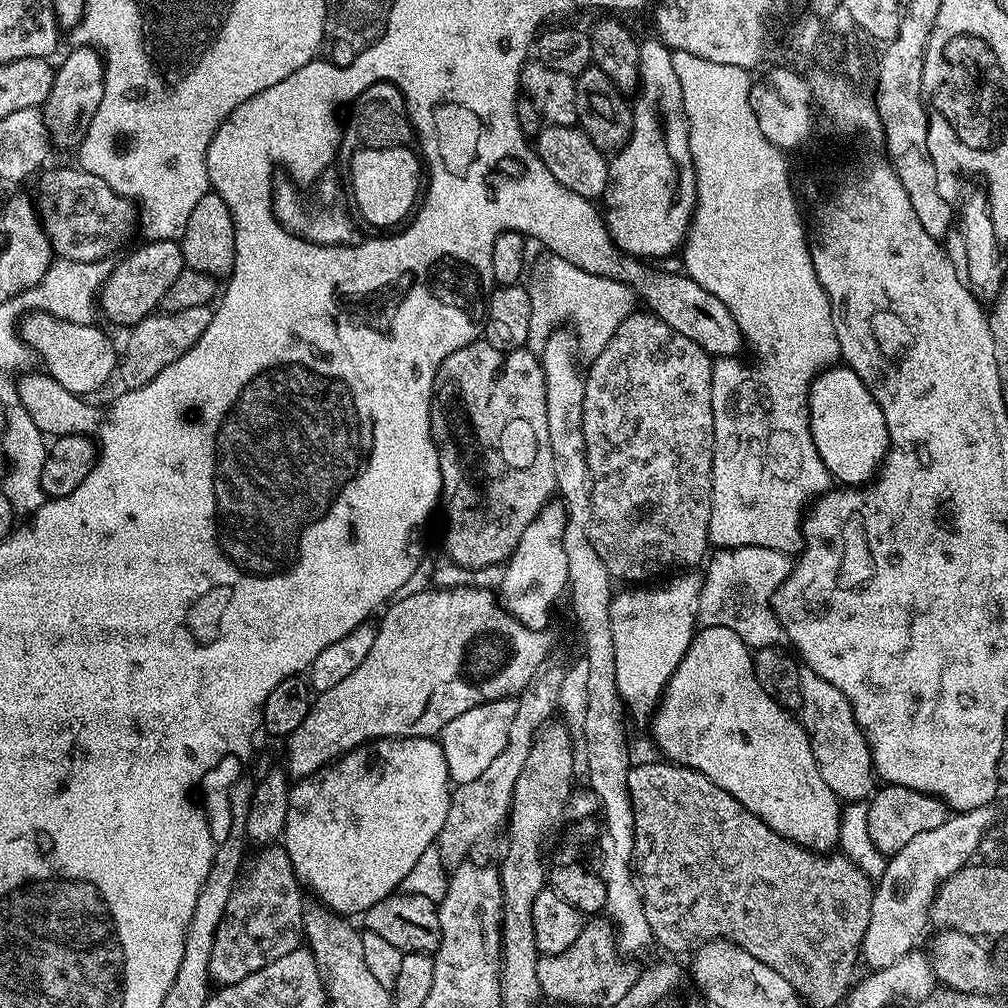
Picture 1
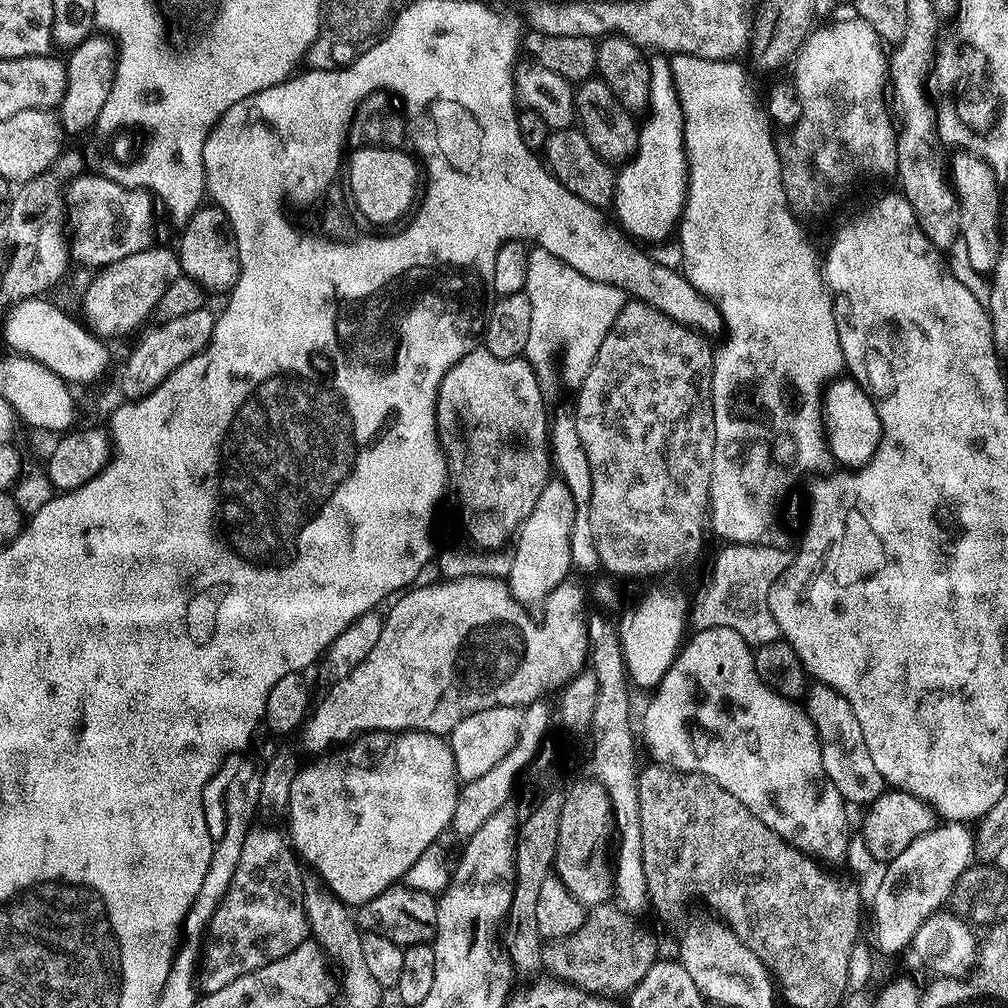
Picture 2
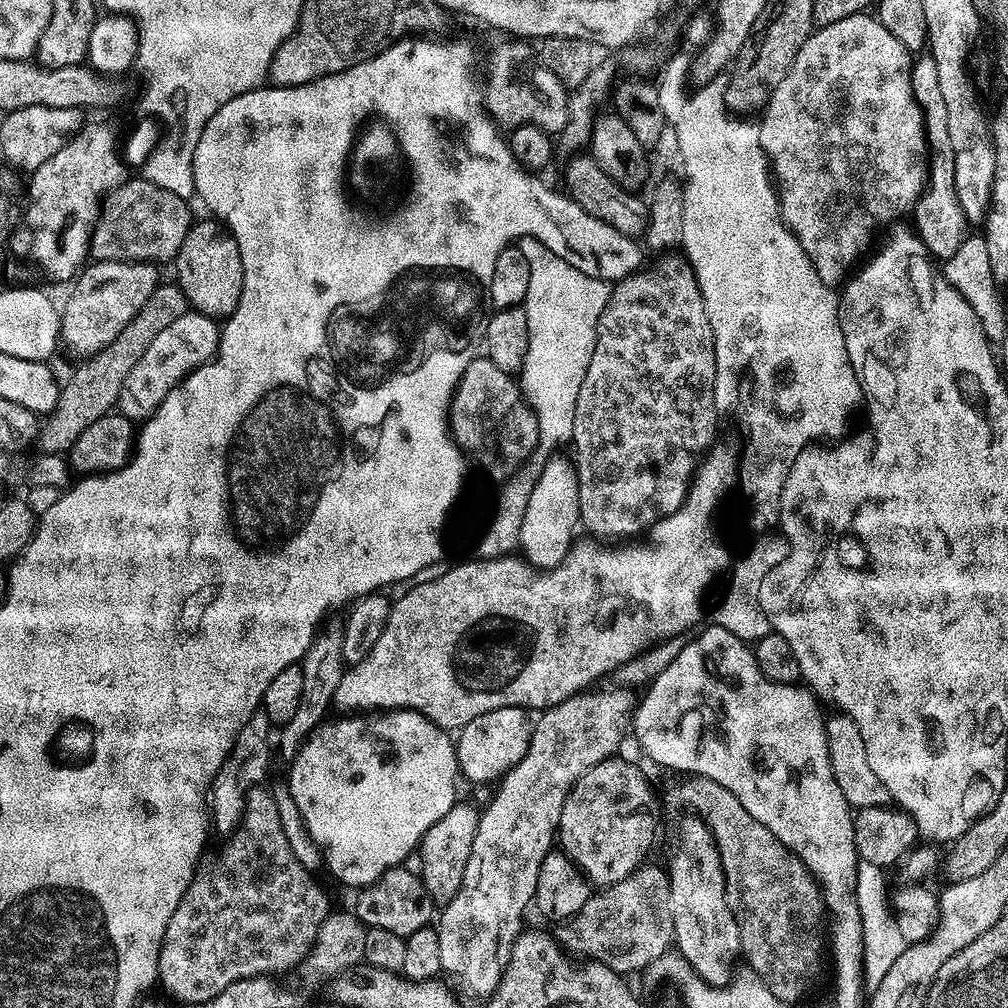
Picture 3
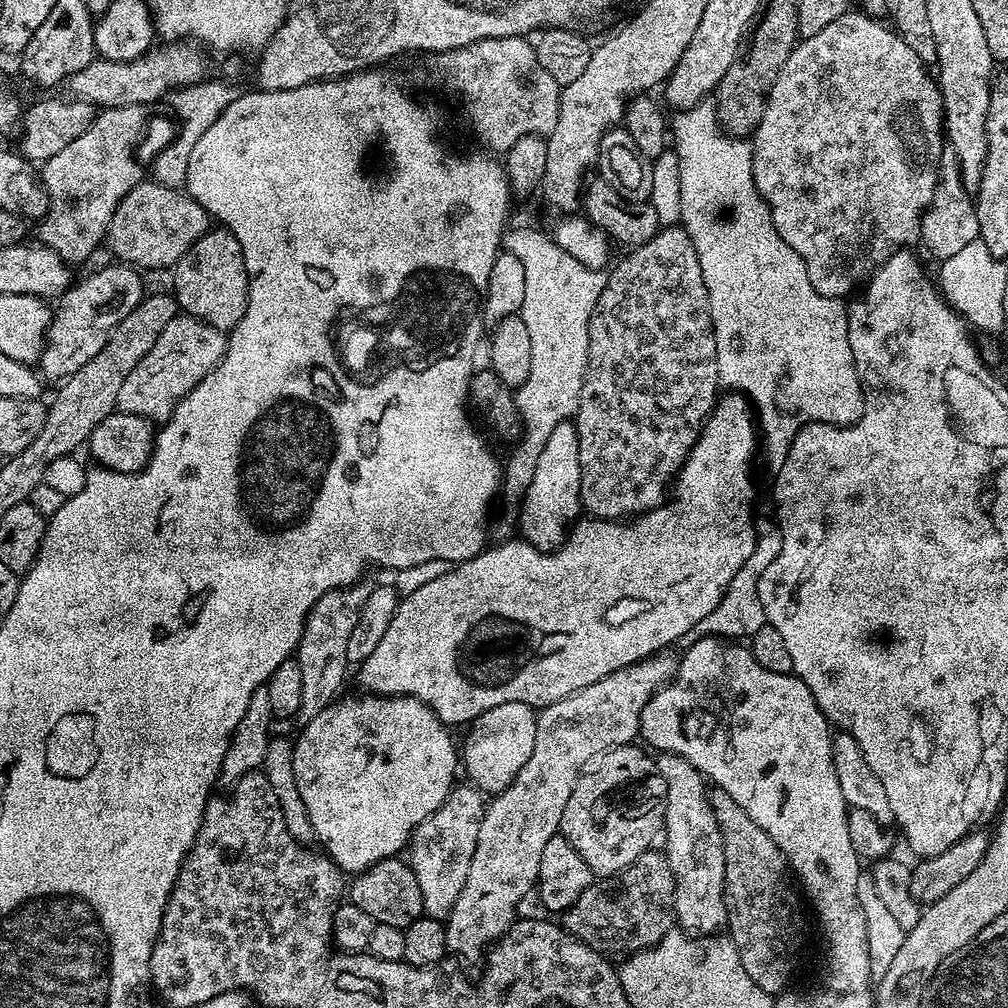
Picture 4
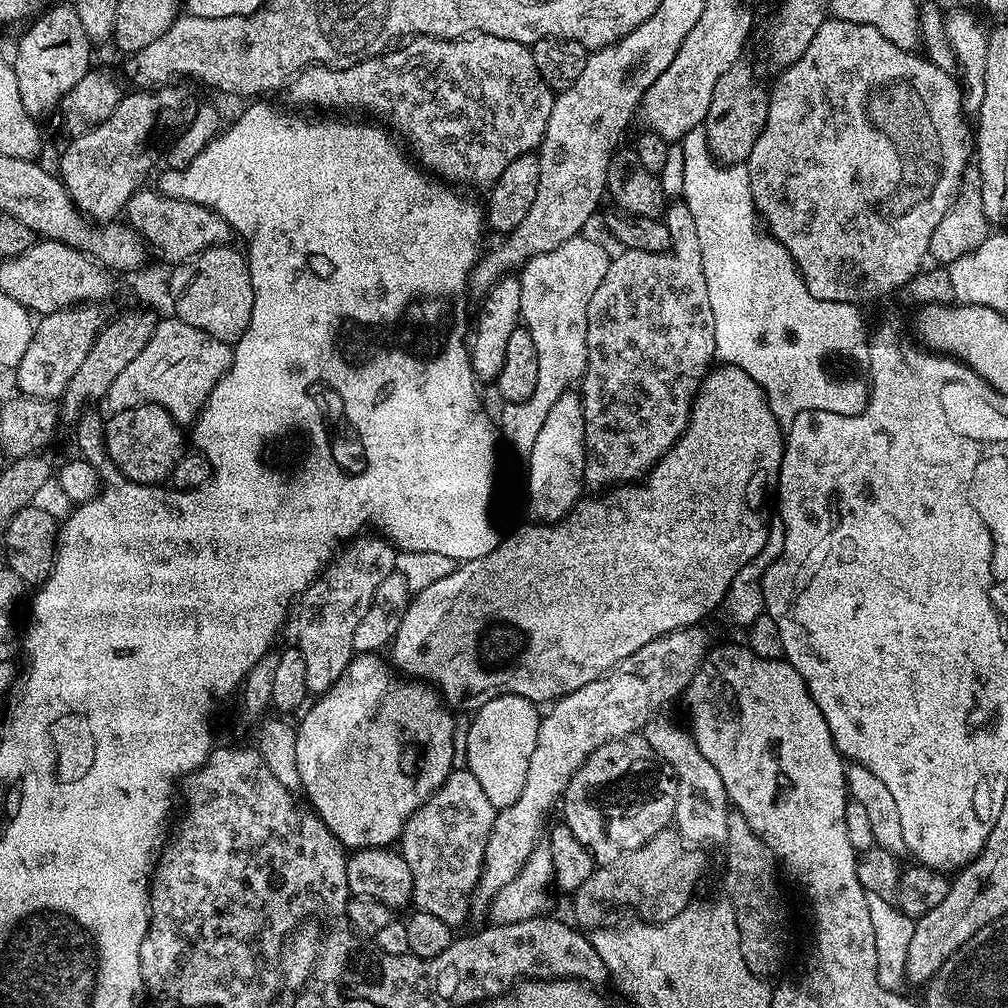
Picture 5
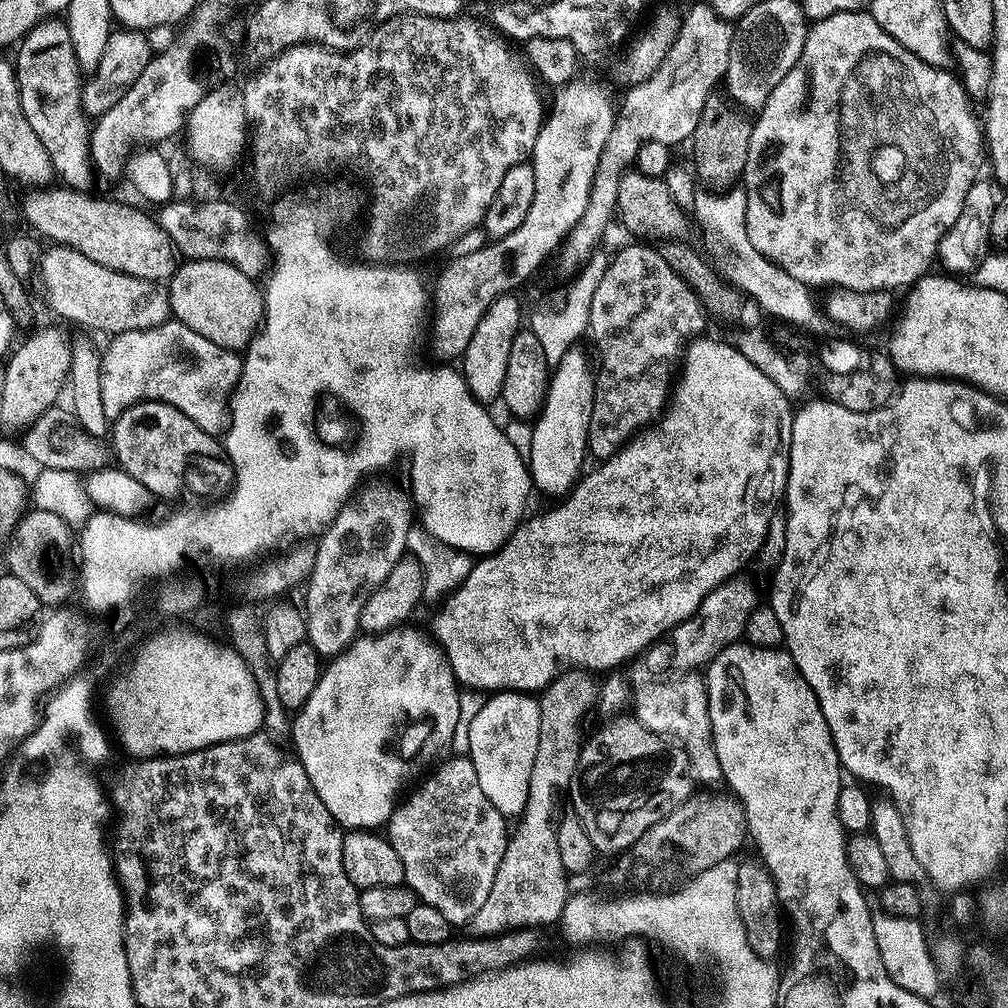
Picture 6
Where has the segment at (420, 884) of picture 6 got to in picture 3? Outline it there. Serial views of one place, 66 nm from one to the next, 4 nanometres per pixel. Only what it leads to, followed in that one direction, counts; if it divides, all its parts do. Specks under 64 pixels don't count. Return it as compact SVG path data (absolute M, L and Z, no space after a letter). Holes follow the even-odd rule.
M458 802L449 812L442 814L442 818L438 818L438 822L434 822L434 826L430 826L430 830L426 830L420 840L418 875L437 905L448 904L450 898L454 898L458 892L466 862L470 858L470 846L474 846L474 834L478 830L479 821L480 812L477 809Z

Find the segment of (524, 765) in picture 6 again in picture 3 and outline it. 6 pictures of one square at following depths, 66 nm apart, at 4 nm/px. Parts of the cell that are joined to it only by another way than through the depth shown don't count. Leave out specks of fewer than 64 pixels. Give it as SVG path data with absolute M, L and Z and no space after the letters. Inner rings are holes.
M494 708L481 716L474 716L470 723L459 729L460 737L455 737L456 757L460 763L460 776L472 784L488 784L499 781L526 754L532 740L533 721L528 721L529 713L522 708Z

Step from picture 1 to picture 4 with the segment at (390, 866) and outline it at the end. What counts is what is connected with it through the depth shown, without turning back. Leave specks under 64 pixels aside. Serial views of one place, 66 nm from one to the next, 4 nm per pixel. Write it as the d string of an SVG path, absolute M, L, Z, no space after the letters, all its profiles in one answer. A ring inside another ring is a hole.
M359 694L352 696L349 700L345 698L337 699L335 704L331 704L318 718L314 718L309 724L303 725L300 737L294 740L293 764L294 776L297 778L297 788L305 803L309 820L316 831L316 840L322 845L323 851L332 857L332 861L338 865L340 871L345 874L359 874L365 872L370 866L374 866L379 860L390 860L399 857L407 849L408 841L412 838L412 832L452 792L456 780L456 768L458 772L458 744L452 741L449 725L443 724L440 717L434 714L430 706L426 706L424 701L415 700L413 696L377 696L375 694Z

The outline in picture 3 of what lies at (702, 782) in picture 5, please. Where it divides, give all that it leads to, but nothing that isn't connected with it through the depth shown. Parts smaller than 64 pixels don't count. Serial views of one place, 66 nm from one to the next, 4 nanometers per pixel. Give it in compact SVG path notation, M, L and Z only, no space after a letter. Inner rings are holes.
M691 818L680 828L680 849L672 856L672 868L668 873L668 889L670 890L670 918L672 919L672 938L678 955L686 961L706 983L714 988L723 988L732 983L734 973L732 967L736 960L741 959L740 935L738 922L734 922L734 914L726 898L724 885L724 871L716 843L712 841L712 834L708 831L704 821Z

